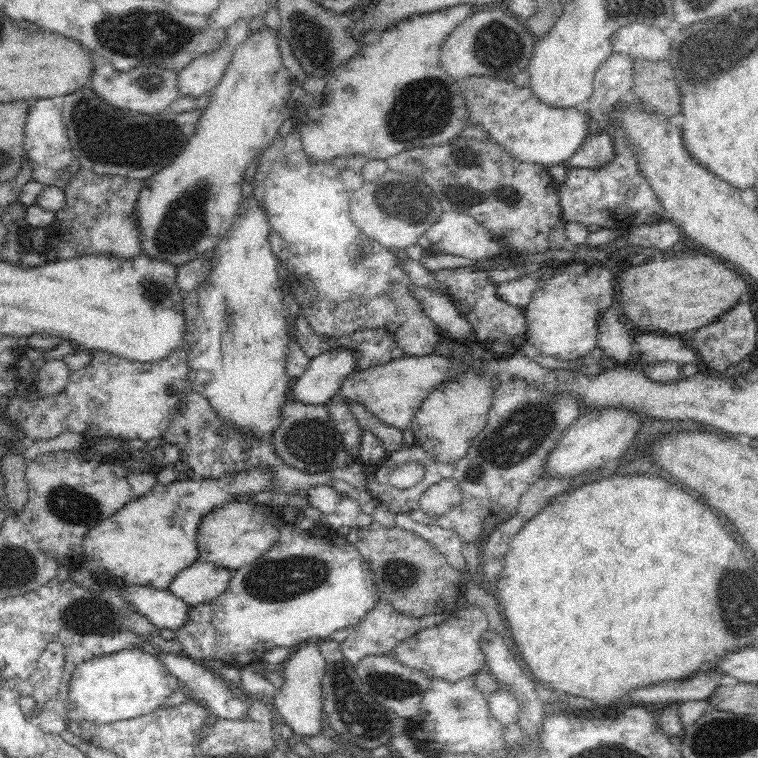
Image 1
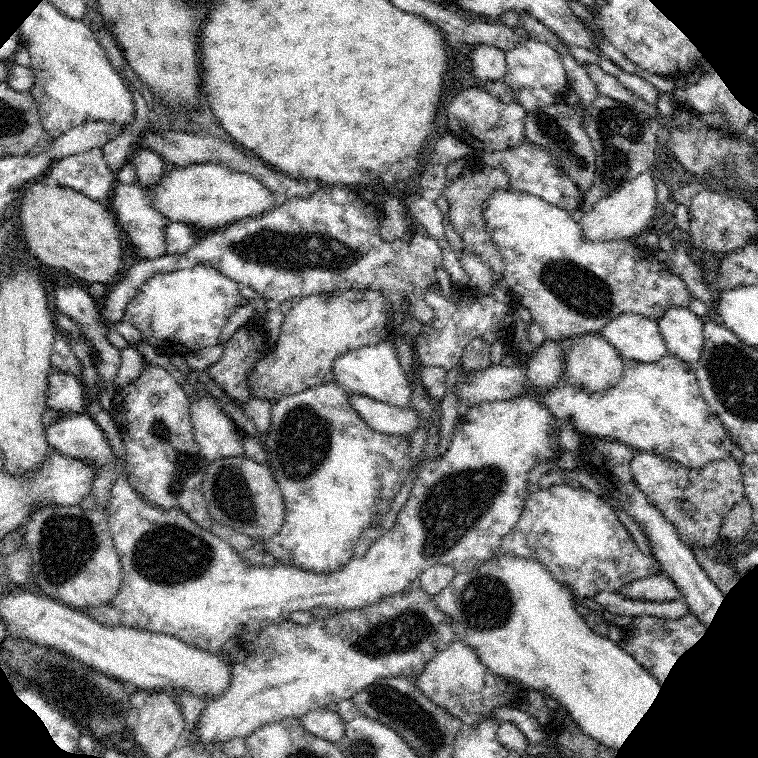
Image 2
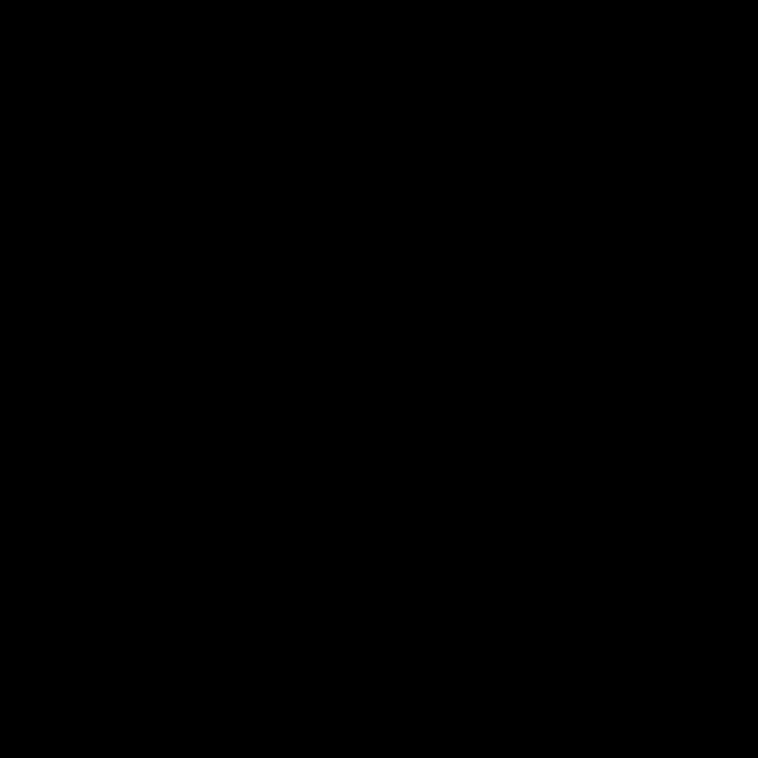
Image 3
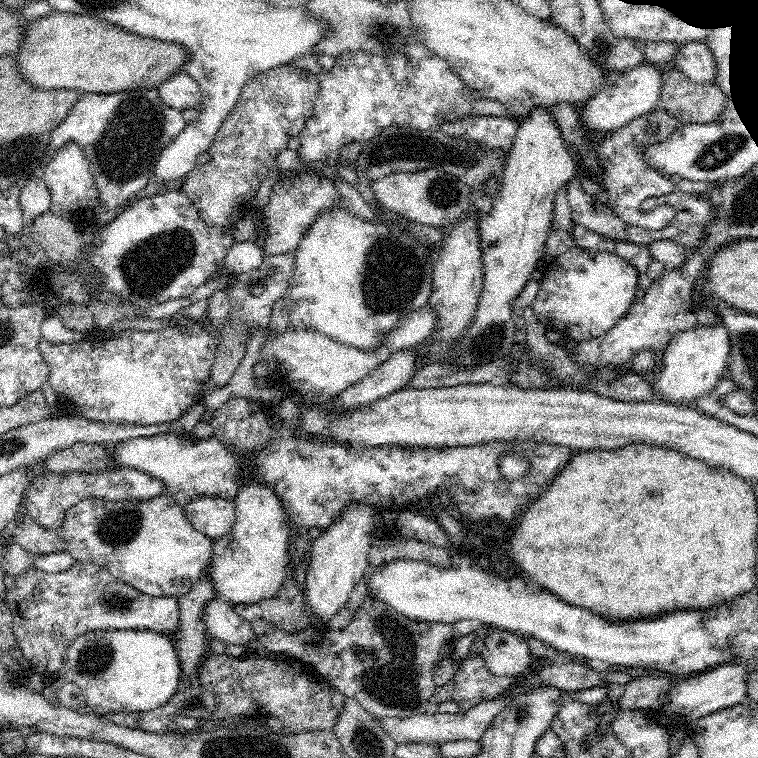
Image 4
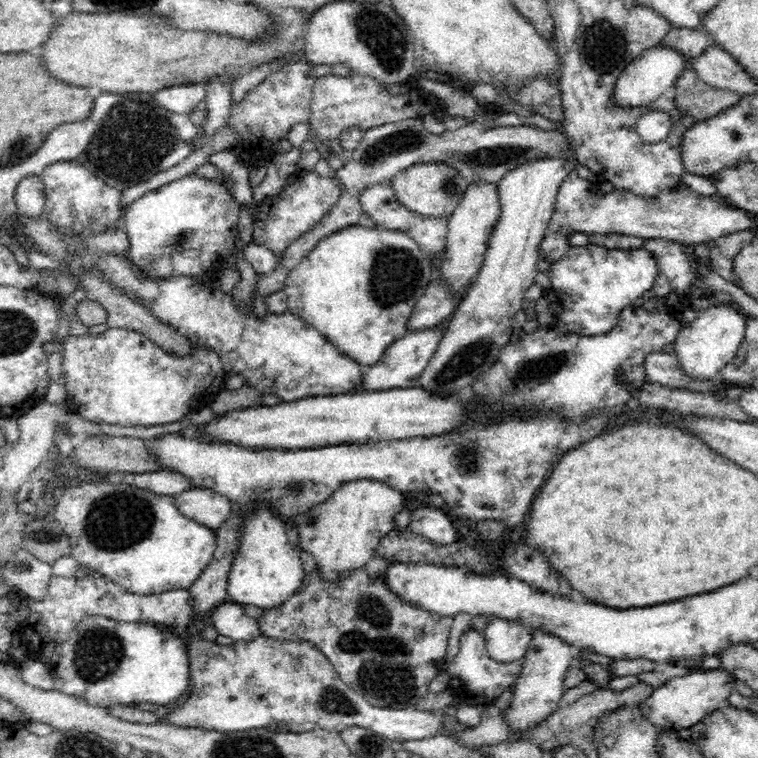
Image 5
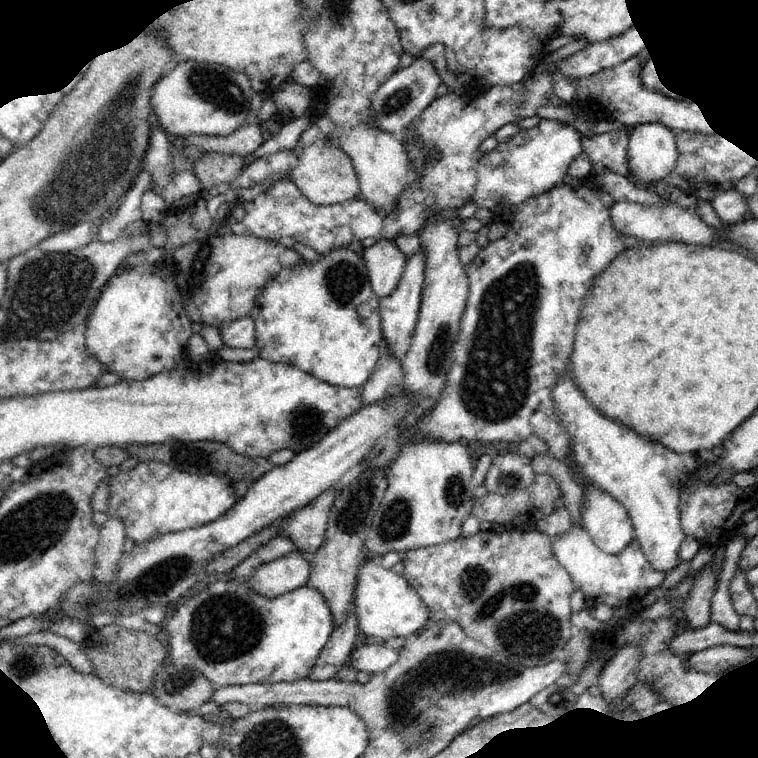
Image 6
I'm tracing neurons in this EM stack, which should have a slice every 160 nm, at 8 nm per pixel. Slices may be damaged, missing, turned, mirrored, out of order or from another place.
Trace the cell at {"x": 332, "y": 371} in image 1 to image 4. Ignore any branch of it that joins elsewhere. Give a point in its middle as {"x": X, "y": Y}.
{"x": 413, "y": 329}

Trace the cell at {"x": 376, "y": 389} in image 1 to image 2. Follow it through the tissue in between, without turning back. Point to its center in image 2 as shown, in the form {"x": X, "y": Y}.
{"x": 373, "y": 370}

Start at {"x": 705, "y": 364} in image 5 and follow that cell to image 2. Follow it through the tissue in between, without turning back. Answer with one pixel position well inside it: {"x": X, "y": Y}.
{"x": 210, "y": 195}

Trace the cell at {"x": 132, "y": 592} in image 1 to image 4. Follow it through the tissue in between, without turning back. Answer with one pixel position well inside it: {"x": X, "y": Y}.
{"x": 222, "y": 623}

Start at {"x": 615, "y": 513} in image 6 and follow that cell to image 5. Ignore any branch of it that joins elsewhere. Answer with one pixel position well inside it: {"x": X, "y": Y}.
{"x": 507, "y": 641}

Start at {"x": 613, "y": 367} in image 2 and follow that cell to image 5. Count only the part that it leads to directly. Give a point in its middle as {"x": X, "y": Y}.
{"x": 207, "y": 507}

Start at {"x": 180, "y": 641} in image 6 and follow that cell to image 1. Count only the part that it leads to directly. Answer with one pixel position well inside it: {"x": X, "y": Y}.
{"x": 145, "y": 545}

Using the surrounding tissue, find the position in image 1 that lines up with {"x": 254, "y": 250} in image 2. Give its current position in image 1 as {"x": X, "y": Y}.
{"x": 558, "y": 394}

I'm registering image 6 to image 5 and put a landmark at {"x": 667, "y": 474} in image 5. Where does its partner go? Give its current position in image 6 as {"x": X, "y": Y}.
{"x": 676, "y": 317}

